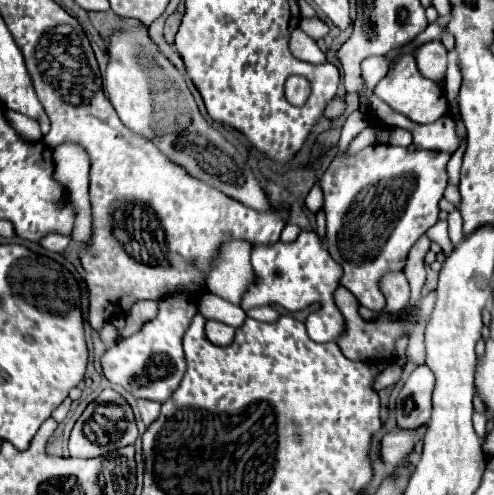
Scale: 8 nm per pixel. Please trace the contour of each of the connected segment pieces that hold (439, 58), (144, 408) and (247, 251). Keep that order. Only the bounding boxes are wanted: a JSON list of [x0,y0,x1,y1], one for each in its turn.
[[415,40,447,82],[137,400,161,426],[207,240,255,304]]

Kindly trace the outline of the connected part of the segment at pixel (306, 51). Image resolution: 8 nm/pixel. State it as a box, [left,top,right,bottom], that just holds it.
[289,28,326,65]

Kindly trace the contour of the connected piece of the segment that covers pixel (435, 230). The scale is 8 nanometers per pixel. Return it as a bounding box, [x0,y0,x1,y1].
[427,220,454,255]

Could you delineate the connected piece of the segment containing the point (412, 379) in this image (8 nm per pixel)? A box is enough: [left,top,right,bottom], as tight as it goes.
[395,364,435,430]

